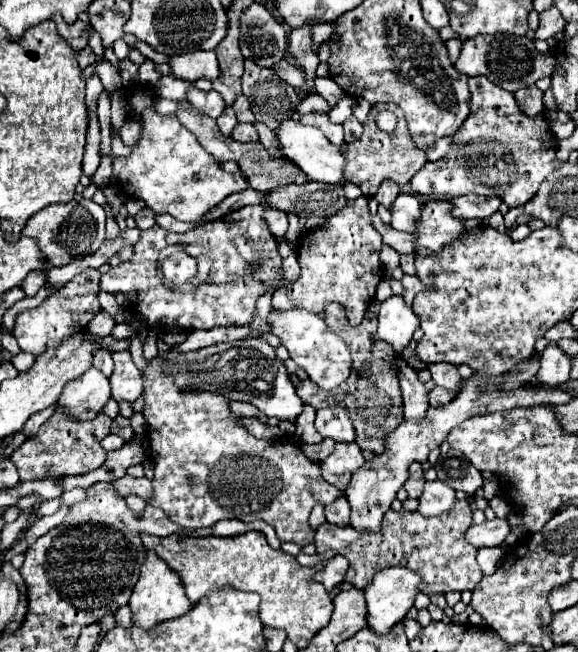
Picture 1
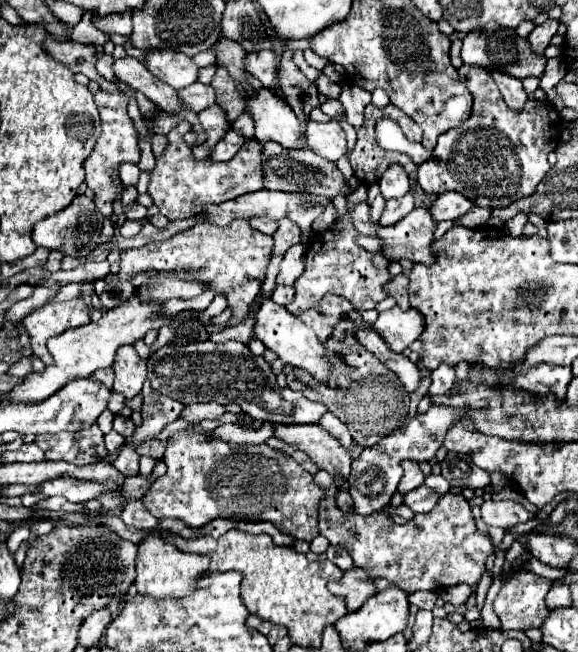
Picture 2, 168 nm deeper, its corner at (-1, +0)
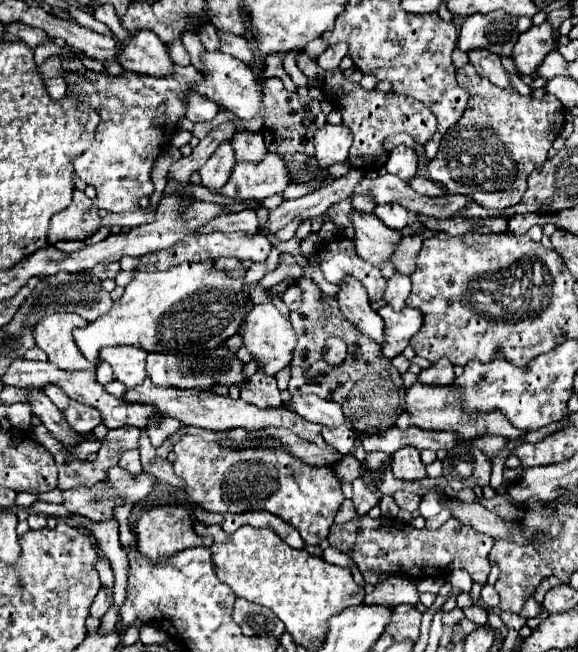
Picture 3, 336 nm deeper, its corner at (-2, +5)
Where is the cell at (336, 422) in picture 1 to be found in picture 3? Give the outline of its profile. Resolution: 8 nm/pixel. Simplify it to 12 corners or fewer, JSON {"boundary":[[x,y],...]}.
{"boundary":[[347,425],[323,427],[325,443],[347,455],[357,435]]}

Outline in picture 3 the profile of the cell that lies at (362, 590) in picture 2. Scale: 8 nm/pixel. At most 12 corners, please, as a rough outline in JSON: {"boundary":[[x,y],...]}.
{"boundary":[[391,575],[365,603],[419,603],[417,581]]}

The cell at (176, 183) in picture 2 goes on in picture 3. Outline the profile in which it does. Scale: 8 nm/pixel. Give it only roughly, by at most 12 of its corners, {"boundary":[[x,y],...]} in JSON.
{"boundary":[[265,153],[237,163],[219,191],[235,201],[271,197],[291,183],[285,161]]}

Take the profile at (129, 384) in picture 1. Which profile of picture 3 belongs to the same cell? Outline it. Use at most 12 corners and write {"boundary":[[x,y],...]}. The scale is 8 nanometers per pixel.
{"boundary":[[105,347],[101,361],[127,387],[143,383],[143,349]]}

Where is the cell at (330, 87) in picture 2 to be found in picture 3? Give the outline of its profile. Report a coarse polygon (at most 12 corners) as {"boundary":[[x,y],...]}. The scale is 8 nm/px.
{"boundary":[[347,43],[331,45],[317,63],[323,69],[339,67],[347,55]]}

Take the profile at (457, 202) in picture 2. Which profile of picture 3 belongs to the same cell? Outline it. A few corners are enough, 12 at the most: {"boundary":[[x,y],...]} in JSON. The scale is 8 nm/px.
{"boundary":[[415,175],[407,181],[415,193],[439,197],[443,195],[431,179]]}

